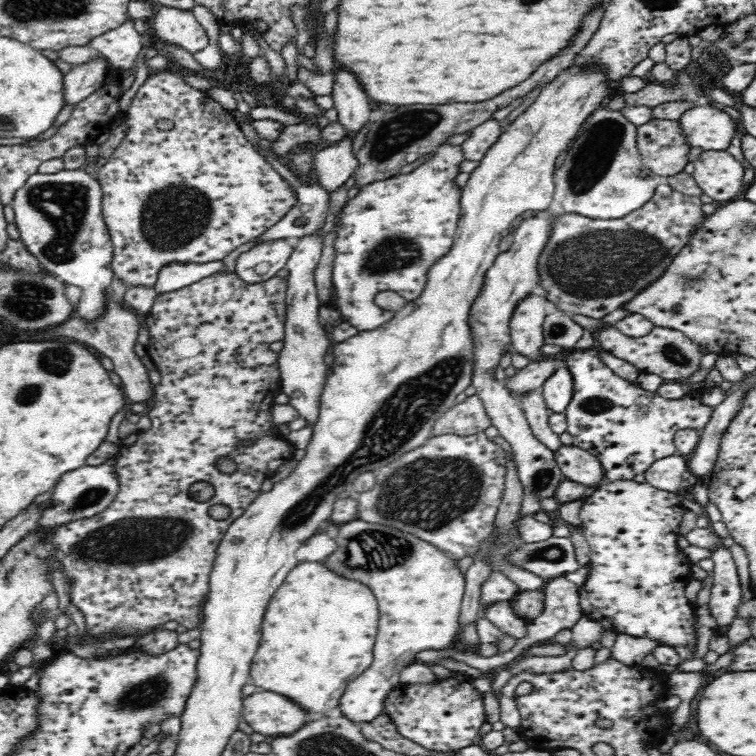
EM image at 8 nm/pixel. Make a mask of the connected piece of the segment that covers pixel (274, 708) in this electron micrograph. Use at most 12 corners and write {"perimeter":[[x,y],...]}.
{"perimeter":[[262,690],[241,714],[265,737],[292,734],[310,714],[285,696]]}

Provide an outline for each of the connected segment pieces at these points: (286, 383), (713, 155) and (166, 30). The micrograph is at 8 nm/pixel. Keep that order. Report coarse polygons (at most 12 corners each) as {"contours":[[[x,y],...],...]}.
{"contours":[[[322,234],[288,258],[281,391],[313,429],[332,338],[314,272]],[[707,150],[692,175],[706,196],[732,201],[744,165],[726,150]],[[157,7],[151,26],[167,48],[209,45],[189,10]]]}

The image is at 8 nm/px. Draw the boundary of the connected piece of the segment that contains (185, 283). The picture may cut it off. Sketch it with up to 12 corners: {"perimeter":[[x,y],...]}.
{"perimeter":[[221,260],[170,263],[158,271],[159,294],[223,271]]}

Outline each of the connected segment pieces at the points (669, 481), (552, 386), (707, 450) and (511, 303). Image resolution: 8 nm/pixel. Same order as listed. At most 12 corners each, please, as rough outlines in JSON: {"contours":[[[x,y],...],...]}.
{"contours":[[[674,454],[653,462],[645,482],[658,490],[682,491],[686,460]],[[556,370],[540,390],[551,413],[565,413],[574,377]],[[744,393],[714,407],[700,432],[689,470],[705,479],[716,464],[722,435],[736,416]],[[557,208],[514,228],[468,312],[471,384],[512,448],[523,514],[564,480],[496,377],[514,350],[509,321],[540,284],[538,259]]]}

